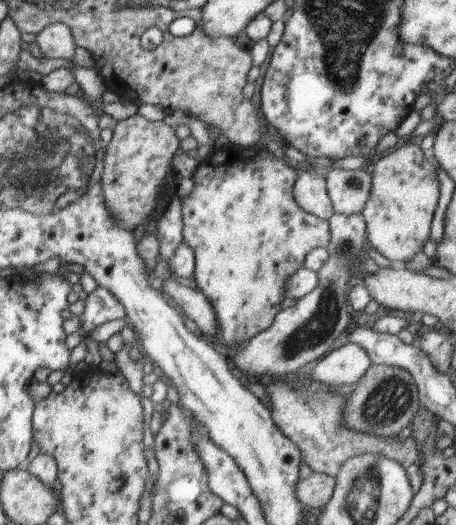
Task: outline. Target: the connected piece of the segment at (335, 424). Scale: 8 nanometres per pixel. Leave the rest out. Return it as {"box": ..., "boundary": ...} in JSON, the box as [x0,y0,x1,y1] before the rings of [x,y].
{"box":[263,381,418,476],"boundary":[[[274,381],[263,386],[267,393],[271,407],[271,416],[281,431],[298,444],[302,451],[303,462],[313,473],[337,476],[342,464],[350,458],[365,455],[380,455],[399,463],[407,468],[413,463],[418,454],[417,444],[407,436],[399,440],[397,435],[393,437],[380,437],[379,435],[356,431],[344,427],[342,412],[347,400],[347,395],[339,394],[331,385],[321,385],[311,382],[307,388],[294,388],[281,381]]]}

